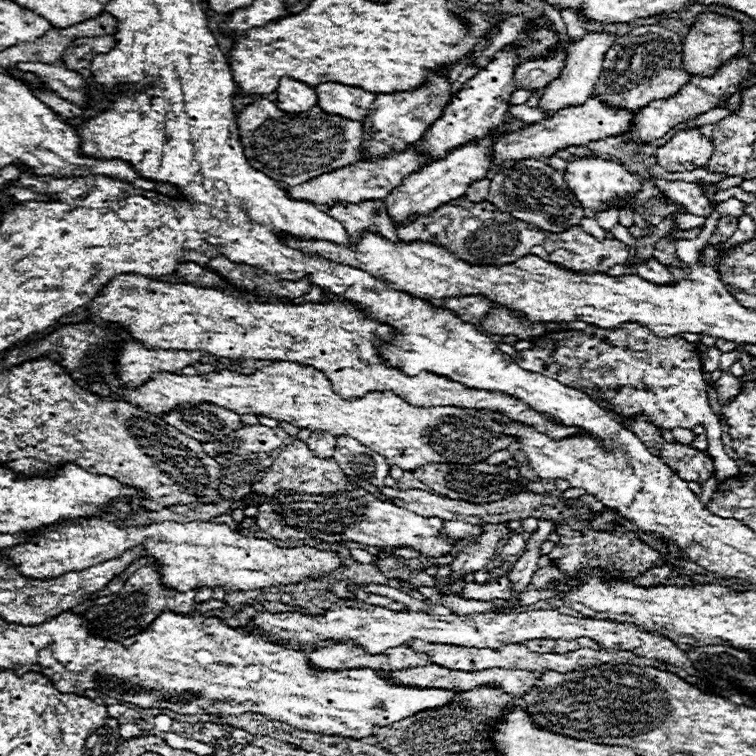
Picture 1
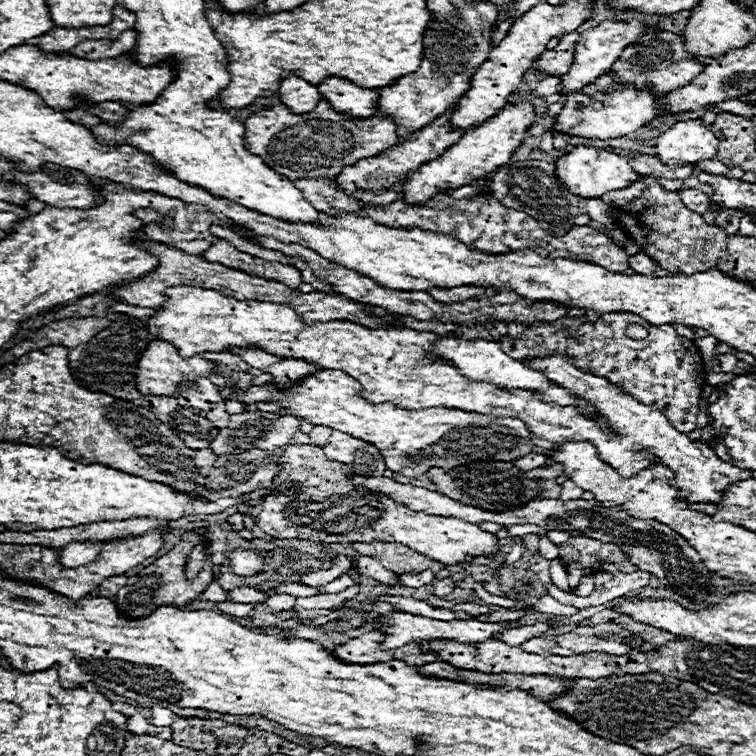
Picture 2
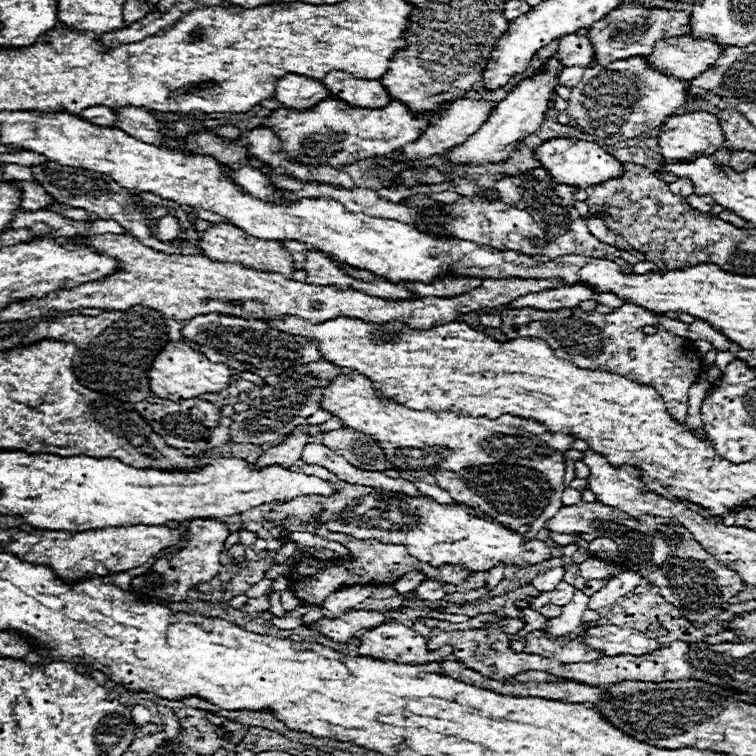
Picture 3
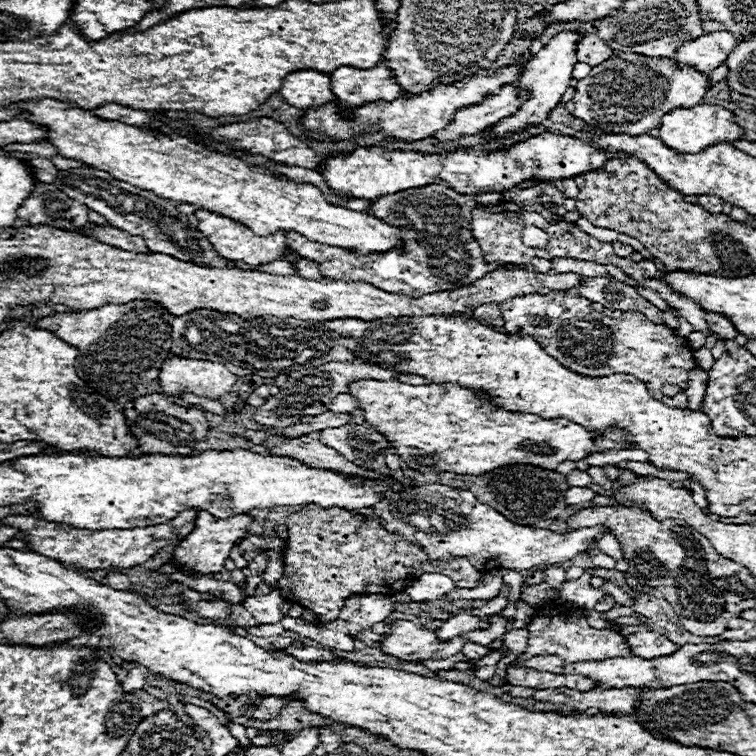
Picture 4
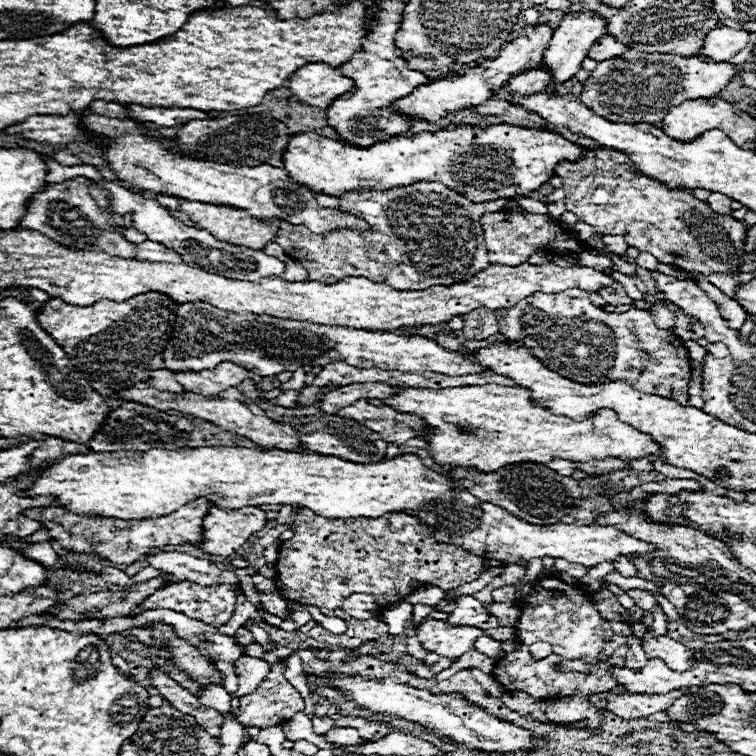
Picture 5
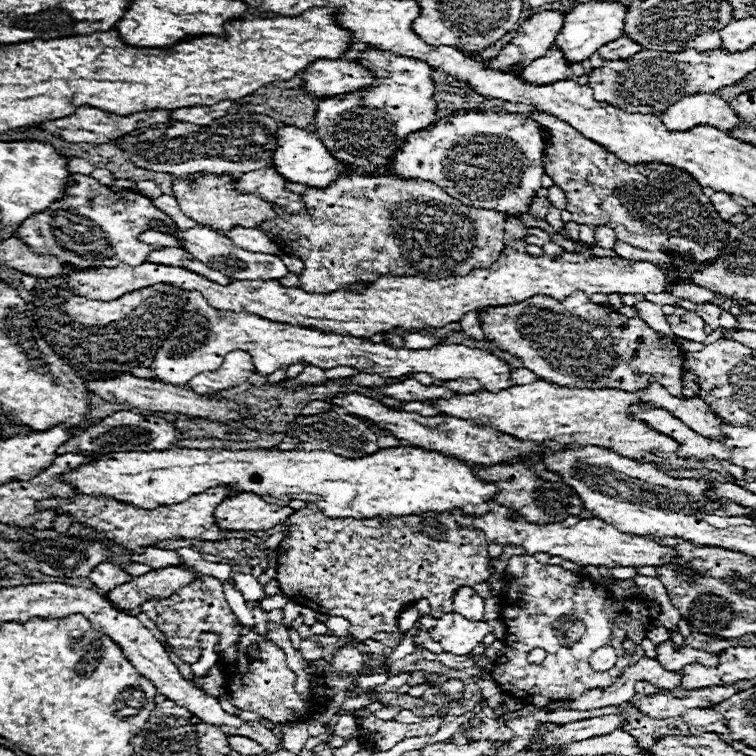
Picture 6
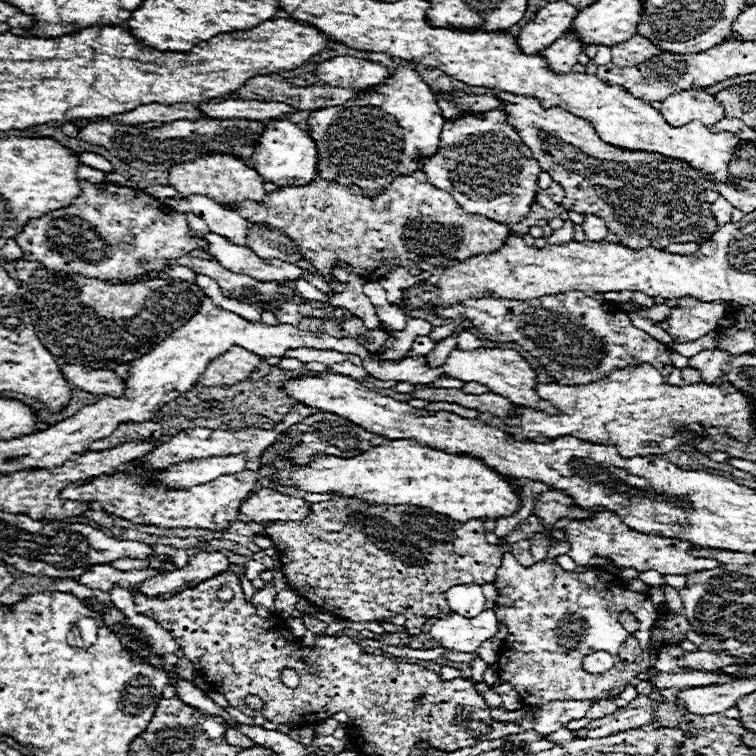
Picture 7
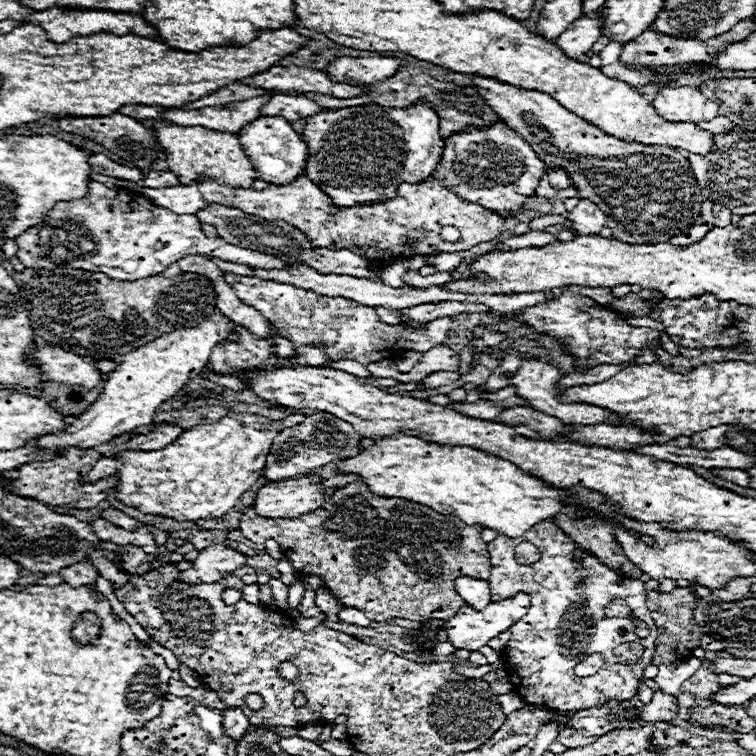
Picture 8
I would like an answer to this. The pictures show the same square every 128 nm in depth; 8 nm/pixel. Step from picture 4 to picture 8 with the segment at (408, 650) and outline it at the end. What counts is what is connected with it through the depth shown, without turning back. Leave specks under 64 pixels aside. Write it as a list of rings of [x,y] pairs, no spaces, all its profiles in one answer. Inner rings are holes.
[[[516,594],[512,598],[506,598],[506,600],[500,600],[500,602],[490,602],[484,610],[474,610],[472,606],[464,604],[446,624],[444,624],[444,630],[446,630],[446,636],[448,636],[448,642],[456,648],[464,648],[464,650],[480,650],[482,646],[488,644],[490,638],[498,636],[500,632],[508,630],[514,622],[518,622],[526,610],[530,606],[530,596],[528,594]]]

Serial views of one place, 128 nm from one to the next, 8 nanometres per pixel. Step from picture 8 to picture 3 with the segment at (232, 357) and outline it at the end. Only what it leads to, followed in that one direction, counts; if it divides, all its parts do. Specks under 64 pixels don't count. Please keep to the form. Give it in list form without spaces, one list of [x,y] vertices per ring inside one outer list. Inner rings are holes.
[[[178,342],[178,344],[166,344],[166,348],[156,356],[152,370],[148,372],[150,376],[150,390],[154,396],[168,398],[172,402],[186,400],[186,398],[196,398],[200,394],[214,394],[230,386],[232,374],[230,368],[224,366],[222,362],[210,362],[204,356],[200,356],[196,350],[190,346]]]

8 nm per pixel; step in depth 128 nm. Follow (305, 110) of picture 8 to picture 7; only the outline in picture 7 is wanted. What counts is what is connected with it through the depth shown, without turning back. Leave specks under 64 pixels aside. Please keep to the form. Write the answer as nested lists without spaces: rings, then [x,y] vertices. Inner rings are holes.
[[[222,100],[222,102],[206,102],[198,106],[210,118],[248,118],[248,120],[272,120],[280,114],[298,112],[294,106],[284,102],[258,102],[258,100]]]

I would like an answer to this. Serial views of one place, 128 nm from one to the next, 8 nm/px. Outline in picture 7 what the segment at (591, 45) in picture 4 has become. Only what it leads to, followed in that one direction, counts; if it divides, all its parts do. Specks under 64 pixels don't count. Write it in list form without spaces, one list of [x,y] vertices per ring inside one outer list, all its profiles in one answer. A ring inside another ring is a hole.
[[[636,34],[628,42],[612,46],[612,62],[616,66],[632,66],[636,62],[646,62],[648,58],[654,58],[656,54],[664,54],[656,44],[648,42],[648,38]]]

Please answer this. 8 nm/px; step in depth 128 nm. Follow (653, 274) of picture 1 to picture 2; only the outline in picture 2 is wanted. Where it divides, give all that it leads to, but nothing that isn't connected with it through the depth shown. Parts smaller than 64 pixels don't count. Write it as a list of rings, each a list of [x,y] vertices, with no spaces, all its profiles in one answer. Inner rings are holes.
[[[638,252],[638,254],[630,256],[628,262],[630,262],[630,268],[632,268],[634,272],[638,272],[638,274],[652,276],[652,274],[656,272],[656,262],[654,262],[648,254],[644,254],[644,252]]]

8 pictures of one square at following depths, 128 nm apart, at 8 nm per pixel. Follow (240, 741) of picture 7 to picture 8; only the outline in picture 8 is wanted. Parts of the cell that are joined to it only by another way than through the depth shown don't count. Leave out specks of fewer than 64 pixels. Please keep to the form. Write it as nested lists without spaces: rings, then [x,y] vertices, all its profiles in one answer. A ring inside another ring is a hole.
[[[226,708],[222,714],[224,714],[224,728],[226,728],[226,732],[230,732],[230,738],[238,740],[246,732],[244,728],[250,726],[248,716],[240,708]]]

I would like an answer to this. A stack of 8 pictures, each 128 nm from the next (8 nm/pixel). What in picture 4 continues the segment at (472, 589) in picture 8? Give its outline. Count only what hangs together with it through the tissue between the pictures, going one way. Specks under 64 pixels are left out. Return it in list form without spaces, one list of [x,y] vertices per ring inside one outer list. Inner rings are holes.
[[[468,610],[452,616],[450,620],[446,620],[442,624],[440,630],[436,630],[438,638],[440,640],[448,640],[448,638],[454,638],[454,636],[462,636],[462,634],[468,634],[470,630],[482,630],[486,628],[490,622],[486,618],[480,618]]]

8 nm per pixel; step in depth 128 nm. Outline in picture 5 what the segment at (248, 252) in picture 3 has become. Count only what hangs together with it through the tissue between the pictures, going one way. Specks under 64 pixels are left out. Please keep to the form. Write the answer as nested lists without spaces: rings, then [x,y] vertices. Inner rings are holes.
[[[178,198],[180,212],[184,212],[192,222],[196,222],[200,228],[212,232],[222,242],[234,244],[234,246],[248,246],[252,250],[262,250],[262,246],[270,240],[274,240],[276,230],[280,226],[280,220],[258,220],[248,214],[248,210],[240,210],[234,206],[214,206],[208,202],[192,202],[186,198]]]

